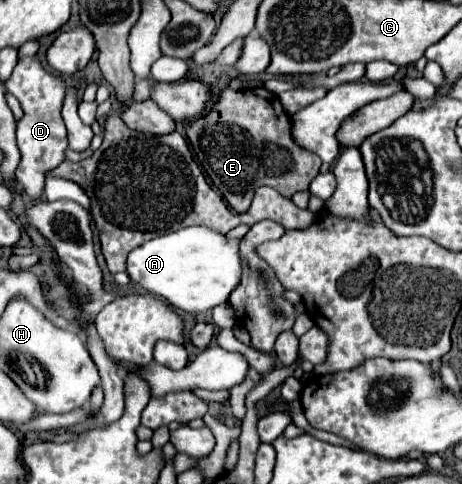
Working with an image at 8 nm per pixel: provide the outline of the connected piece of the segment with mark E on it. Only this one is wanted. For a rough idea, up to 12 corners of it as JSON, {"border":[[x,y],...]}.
{"border":[[222,89],[186,137],[244,213],[290,199],[322,165],[268,89]]}

